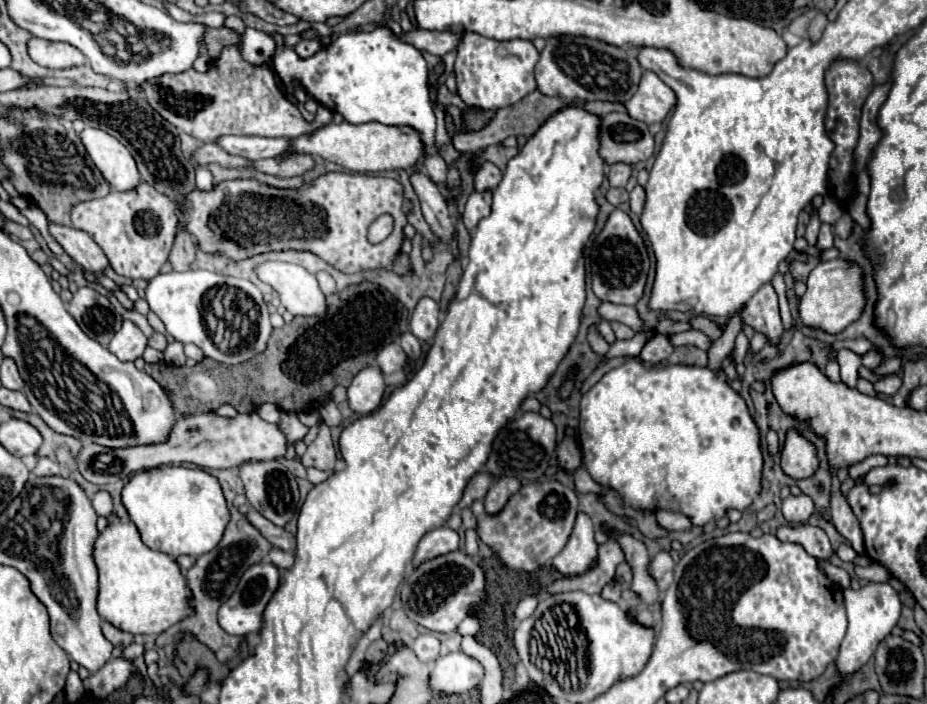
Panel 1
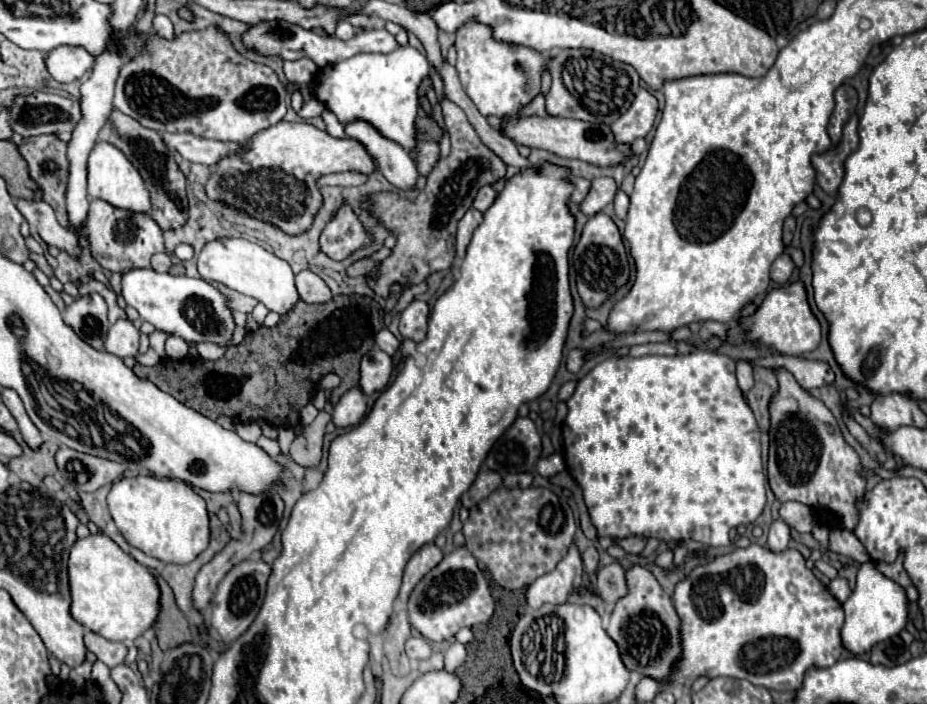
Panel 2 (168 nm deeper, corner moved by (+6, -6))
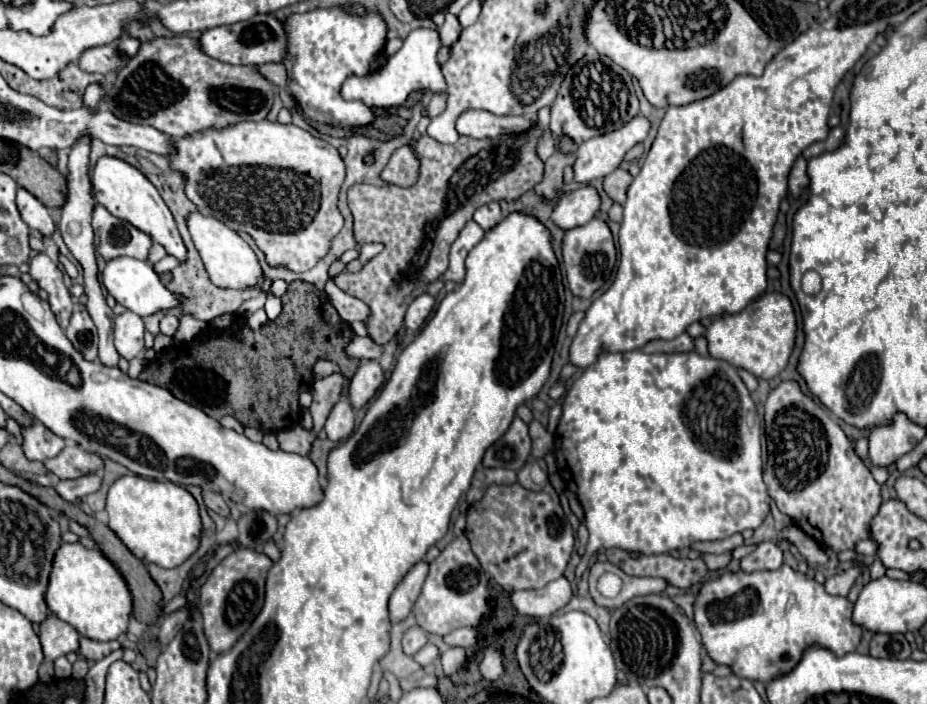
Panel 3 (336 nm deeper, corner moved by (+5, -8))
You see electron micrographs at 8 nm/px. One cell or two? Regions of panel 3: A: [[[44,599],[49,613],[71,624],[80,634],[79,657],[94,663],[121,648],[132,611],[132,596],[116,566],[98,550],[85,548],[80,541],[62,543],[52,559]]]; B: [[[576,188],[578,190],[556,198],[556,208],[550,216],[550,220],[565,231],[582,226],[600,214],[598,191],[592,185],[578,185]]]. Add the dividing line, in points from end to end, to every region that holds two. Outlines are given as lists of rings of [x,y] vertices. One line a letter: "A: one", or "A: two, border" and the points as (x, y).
A: two, border (80, 635), (97, 640), (119, 639)
B: one

